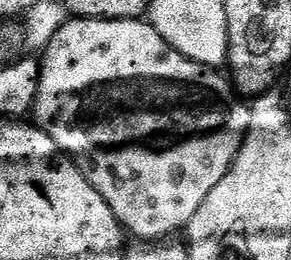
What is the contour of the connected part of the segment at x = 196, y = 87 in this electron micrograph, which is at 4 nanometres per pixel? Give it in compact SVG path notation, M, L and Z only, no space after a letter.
M81 17L69 19L64 22L64 26L62 26L54 37L48 41L47 45L44 46L42 56L39 58L39 63L40 82L38 83L38 95L36 96L35 103L32 105L31 111L31 116L33 118L36 117L36 121L34 120L35 128L41 129L46 135L50 135L50 139L54 139L54 143L58 146L60 152L71 157L72 160L75 161L76 165L82 171L82 175L94 187L94 191L98 191L98 195L102 195L102 199L106 199L110 211L114 211L114 215L120 221L121 226L123 226L131 236L133 233L136 239L143 239L145 242L159 241L167 238L169 235L176 235L179 229L181 232L181 230L188 226L190 219L194 219L194 211L198 211L198 207L202 207L202 203L206 200L206 195L210 195L210 191L214 191L214 187L221 181L222 175L226 175L226 171L234 163L234 159L238 155L238 151L246 139L246 131L250 127L250 108L238 96L237 90L230 84L229 78L227 76L219 77L219 75L216 74L219 72L217 72L215 68L199 65L196 61L186 59L186 55L182 55L177 49L170 47L170 43L166 43L166 39L162 39L162 35L158 35L156 28L144 19L137 19L134 21L103 21L102 19L82 19Z

